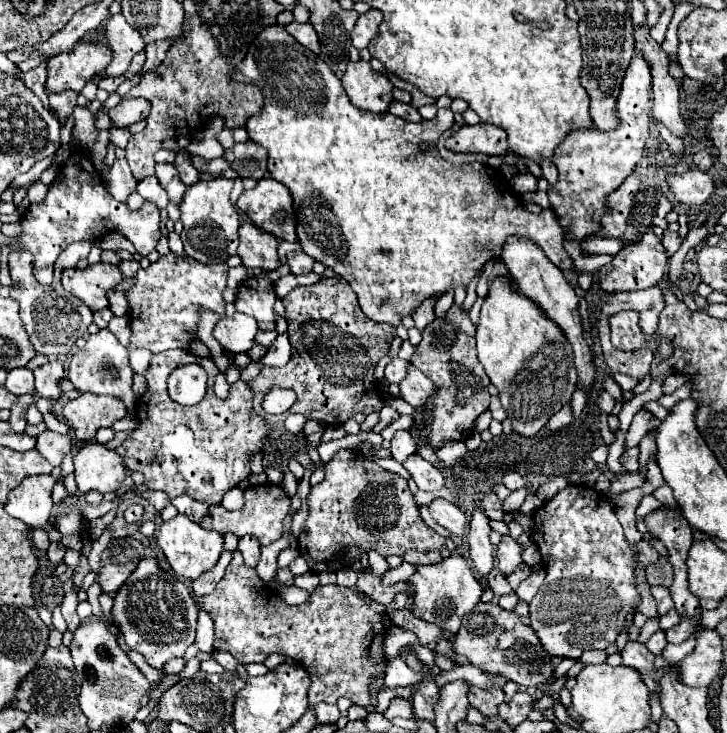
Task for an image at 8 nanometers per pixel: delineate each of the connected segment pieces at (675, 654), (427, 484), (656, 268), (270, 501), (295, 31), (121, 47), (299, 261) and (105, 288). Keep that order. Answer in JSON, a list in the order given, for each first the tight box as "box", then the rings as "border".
[{"box":[661,637,696,664],"border":[[[690,637],[688,641],[681,644],[668,643],[661,655],[669,664],[677,664],[686,655],[690,655],[694,651],[694,645],[696,645],[694,637]]]},{"box":[404,455,446,491],"border":[[[410,455],[404,463],[404,469],[408,469],[408,473],[412,475],[414,483],[418,485],[418,489],[422,491],[438,491],[444,487],[446,479],[442,475],[440,469],[436,469],[432,463],[428,463],[426,459],[422,459],[420,455]]]},{"box":[598,235,668,293],"border":[[[644,235],[640,241],[624,247],[610,265],[604,265],[598,271],[598,281],[600,287],[608,293],[614,291],[636,291],[636,289],[648,289],[654,287],[662,281],[662,277],[666,275],[666,265],[668,265],[668,255],[666,249],[662,245],[662,239],[658,235]]]},{"box":[200,483,290,545],"border":[[[264,483],[264,485],[248,487],[244,491],[244,507],[238,511],[228,511],[220,503],[210,505],[208,513],[202,517],[200,525],[204,529],[214,529],[220,535],[226,535],[226,533],[234,533],[236,537],[254,535],[260,541],[260,545],[270,545],[272,541],[282,537],[282,519],[286,517],[288,509],[290,509],[290,497],[286,495],[286,491],[280,485]]]},{"box":[286,21,320,53],"border":[[[292,21],[290,25],[286,25],[286,31],[306,49],[310,49],[312,53],[320,53],[320,43],[318,43],[318,35],[314,31],[314,27],[310,23],[296,23]]]},{"box":[104,15,146,77],"border":[[[110,15],[110,19],[106,21],[106,39],[108,39],[108,47],[114,53],[110,67],[104,71],[104,75],[108,75],[108,77],[116,77],[116,75],[126,73],[132,57],[136,53],[142,53],[146,47],[138,29],[134,29],[120,15]]]},{"box":[286,251,314,275],"border":[[[302,251],[298,253],[288,253],[286,255],[286,263],[290,267],[290,273],[294,275],[300,275],[300,273],[310,273],[312,271],[312,265],[314,265],[314,259]]]},{"box":[62,263,124,311],"border":[[[96,263],[88,265],[86,269],[74,267],[62,271],[62,287],[84,301],[92,311],[108,307],[106,293],[114,289],[122,279],[124,277],[120,269],[110,263]]]}]

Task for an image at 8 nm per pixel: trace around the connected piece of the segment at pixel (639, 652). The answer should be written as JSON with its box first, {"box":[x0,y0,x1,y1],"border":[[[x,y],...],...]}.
{"box":[622,641,656,691],"border":[[[628,641],[622,655],[622,665],[632,667],[640,673],[642,681],[650,691],[656,689],[656,667],[654,667],[654,655],[646,649],[646,645],[638,641]]]}

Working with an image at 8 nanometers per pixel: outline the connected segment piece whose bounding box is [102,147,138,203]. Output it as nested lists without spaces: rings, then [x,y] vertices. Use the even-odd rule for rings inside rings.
[[[116,147],[116,161],[114,161],[114,165],[110,167],[110,171],[108,171],[106,175],[102,175],[104,187],[110,191],[110,195],[112,195],[116,201],[122,201],[122,203],[128,201],[128,195],[134,193],[134,191],[136,191],[136,185],[138,185],[138,181],[136,181],[134,175],[130,173],[130,167],[128,167],[124,155],[126,155],[126,153]]]

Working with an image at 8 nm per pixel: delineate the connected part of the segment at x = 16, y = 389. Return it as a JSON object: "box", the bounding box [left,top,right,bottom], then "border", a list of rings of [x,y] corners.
{"box":[4,367,36,395],"border":[[[26,367],[14,369],[8,373],[4,387],[14,393],[14,395],[26,395],[26,393],[36,393],[34,389],[34,373]]]}

